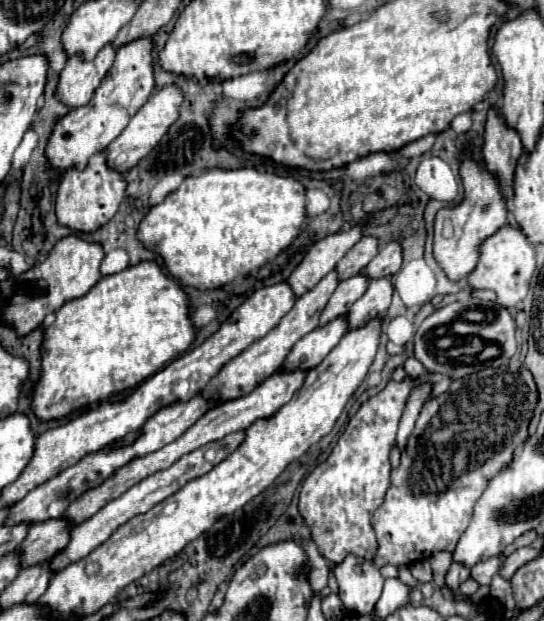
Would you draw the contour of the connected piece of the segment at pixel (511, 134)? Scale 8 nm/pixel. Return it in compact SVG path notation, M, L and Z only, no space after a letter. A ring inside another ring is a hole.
M496 107L488 111L486 131L484 131L484 163L494 171L506 187L506 197L512 197L512 179L518 157L522 155L522 141L516 129L510 129Z

